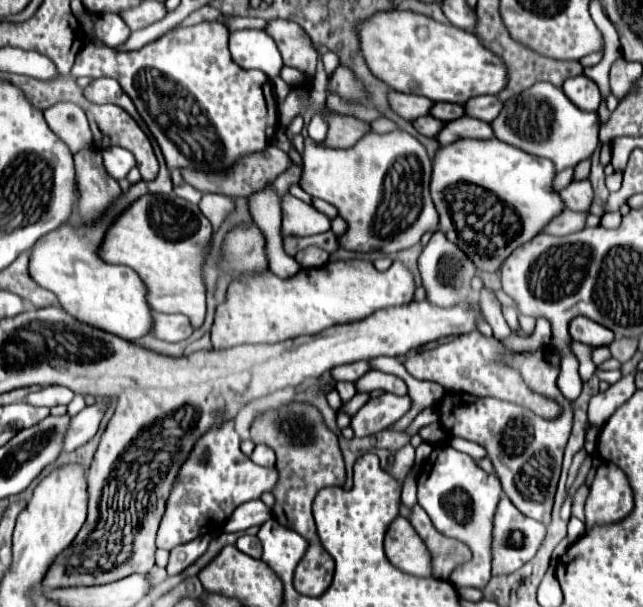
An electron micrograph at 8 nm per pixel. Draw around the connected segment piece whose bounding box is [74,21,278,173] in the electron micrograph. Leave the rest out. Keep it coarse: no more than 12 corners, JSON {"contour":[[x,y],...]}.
{"contour":[[218,21],[136,51],[88,41],[74,75],[118,79],[168,169],[264,151],[276,103]]}

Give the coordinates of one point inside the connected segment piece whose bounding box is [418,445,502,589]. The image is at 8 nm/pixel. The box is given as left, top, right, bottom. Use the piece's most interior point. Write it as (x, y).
(461, 499)

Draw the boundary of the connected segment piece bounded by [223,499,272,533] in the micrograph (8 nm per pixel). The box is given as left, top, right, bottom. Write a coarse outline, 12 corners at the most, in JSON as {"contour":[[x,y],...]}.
{"contour":[[260,499],[242,503],[223,530],[246,531],[272,517]]}

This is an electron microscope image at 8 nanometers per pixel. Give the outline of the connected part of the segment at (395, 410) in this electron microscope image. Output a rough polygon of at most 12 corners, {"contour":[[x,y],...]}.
{"contour":[[384,393],[354,417],[354,437],[388,429],[412,407],[408,395]]}

